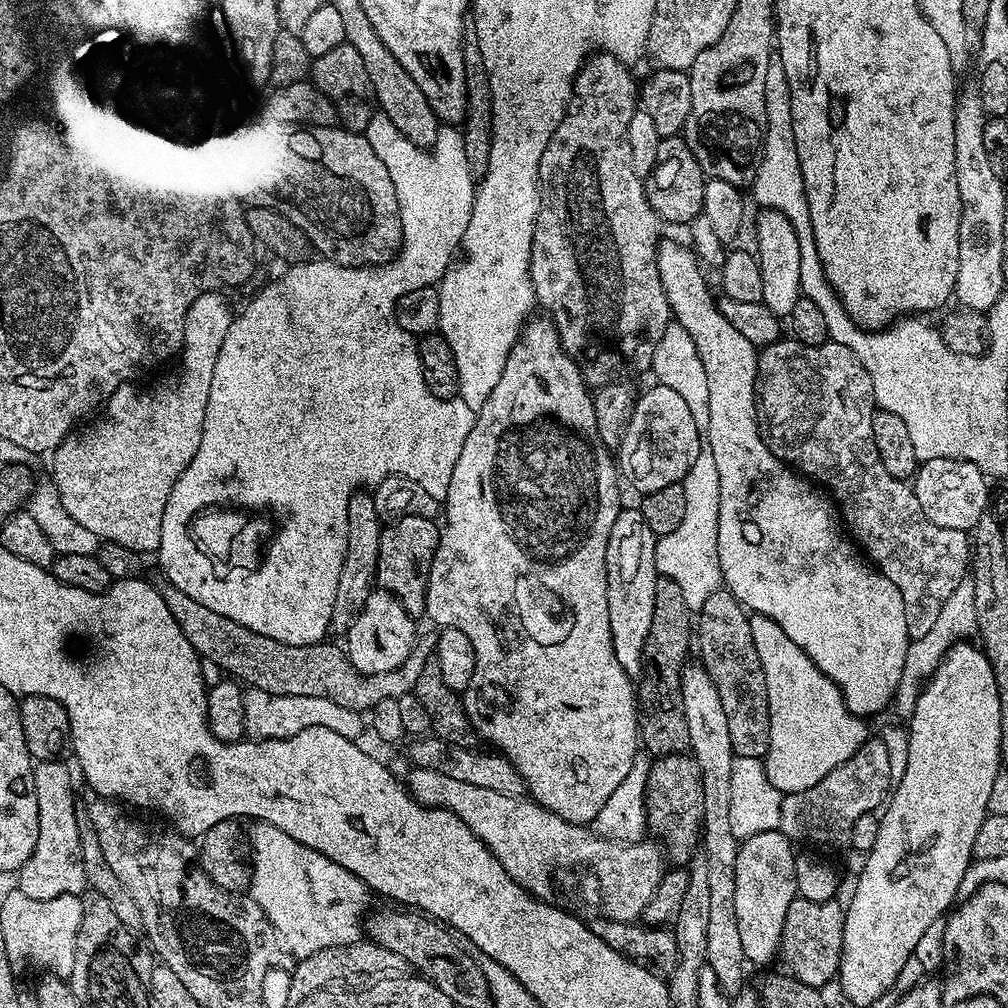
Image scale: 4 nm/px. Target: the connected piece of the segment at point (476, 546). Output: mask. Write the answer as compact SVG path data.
M540 314L540 317L538 316L529 319L525 323L520 330L520 337L517 338L516 345L510 350L510 354L504 357L502 378L498 378L498 386L494 386L494 391L488 395L486 402L479 405L477 412L480 413L475 413L472 429L466 434L466 442L462 446L462 454L458 454L458 462L454 462L454 474L450 474L450 490L448 491L448 496L442 502L442 531L440 541L438 542L438 550L434 554L434 562L430 566L430 574L428 575L426 616L427 619L432 619L436 626L440 628L462 630L462 634L466 634L466 638L470 638L470 643L474 646L474 658L476 659L474 662L474 678L470 678L470 686L462 694L462 703L464 712L468 715L468 720L472 724L472 729L475 730L477 737L481 741L485 740L488 743L485 745L499 750L517 768L518 774L525 782L527 791L532 791L529 792L531 799L535 800L540 807L549 808L554 814L558 814L571 824L588 826L595 821L598 810L602 810L602 802L606 802L606 798L610 798L610 794L614 793L614 790L621 785L638 753L638 696L634 691L633 677L624 673L614 652L614 642L610 634L608 595L606 594L606 542L610 538L610 530L614 530L614 518L618 518L618 514L622 511L622 503L620 504L621 477L618 475L618 464L614 459L613 453L602 442L602 438L598 436L598 418L594 416L593 393L584 379L581 365L572 360L570 354L561 346L558 330L553 326L547 315Z

